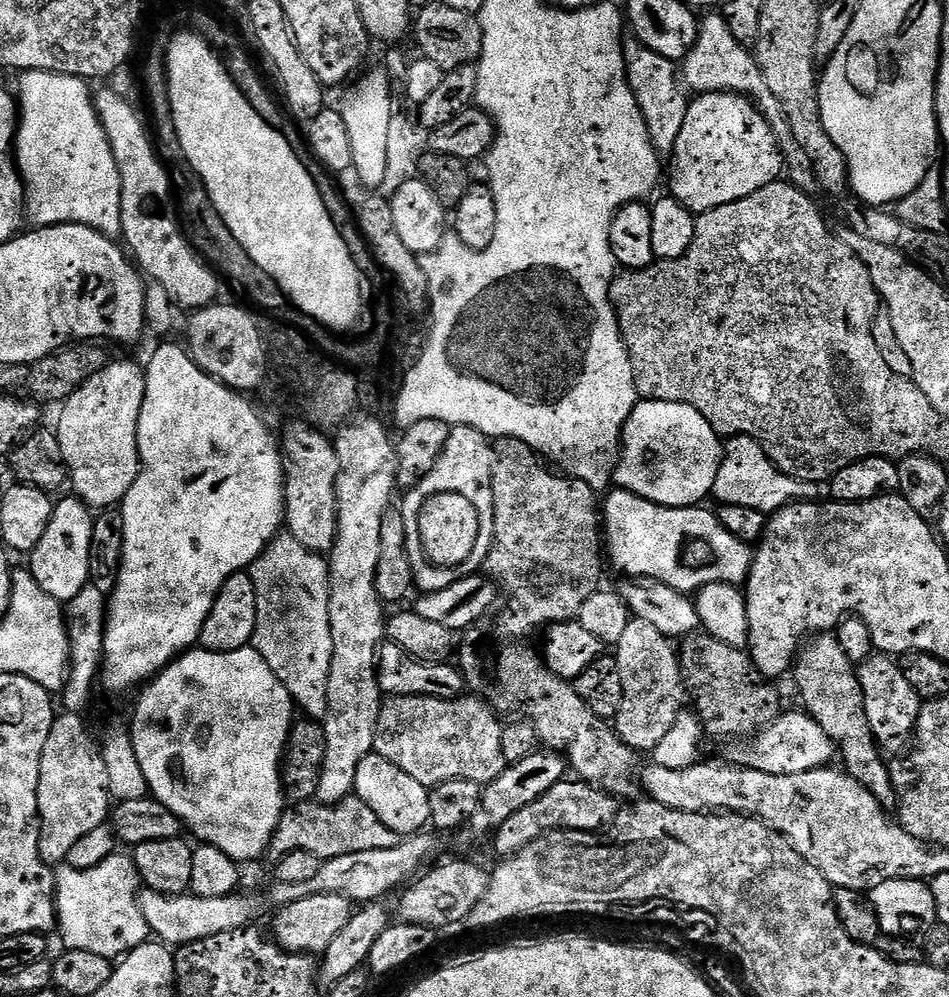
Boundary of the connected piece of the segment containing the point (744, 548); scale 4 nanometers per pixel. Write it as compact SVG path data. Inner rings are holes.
M623 490L609 491L603 497L602 536L606 541L607 559L609 556L613 566L624 572L620 574L628 578L657 580L659 584L665 584L685 594L695 594L711 584L743 585L752 565L753 549L734 538L734 534L730 534L730 530L722 526L715 511L707 512L704 506L667 508Z

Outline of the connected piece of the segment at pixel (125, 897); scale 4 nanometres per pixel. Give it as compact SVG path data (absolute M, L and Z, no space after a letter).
M117 852L102 865L78 871L59 865L56 878L57 929L66 950L89 950L111 960L127 955L151 937L140 906L142 885L135 859Z

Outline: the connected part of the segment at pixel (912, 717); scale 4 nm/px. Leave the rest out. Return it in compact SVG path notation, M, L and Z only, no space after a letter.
M873 654L871 658L859 665L858 675L866 706L866 722L870 722L872 735L876 737L885 753L903 753L909 747L909 737L916 731L922 703L920 696L914 694L910 682L906 682L906 674L902 674L899 663L887 654Z

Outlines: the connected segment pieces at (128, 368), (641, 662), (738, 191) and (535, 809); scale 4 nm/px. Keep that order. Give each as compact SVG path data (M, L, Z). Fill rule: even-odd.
M113 359L59 405L60 421L54 431L68 467L70 488L77 500L93 510L115 509L140 473L138 418L146 398L145 371L143 363Z
M632 618L629 619L620 641L614 645L614 655L622 674L622 706L614 721L614 727L620 736L620 741L626 746L636 749L640 754L651 753L653 748L660 745L662 738L666 738L666 734L674 726L677 715L682 708L680 696L676 693L676 684L678 688L678 681L681 679L680 669L676 666L668 668L668 664L675 665L678 660L677 649L674 644L672 648L672 644L673 641L662 635L656 627L650 626L650 622L642 622ZM632 668L652 669L648 673L644 673L635 672Z
M706 92L697 95L686 110L686 122L670 153L671 196L693 214L713 212L718 206L738 202L767 184L781 179L782 145L764 113L738 92Z
M565 778L560 783L550 786L542 798L530 802L518 814L506 818L501 828L496 829L497 857L507 858L520 852L530 842L547 832L559 832L561 830L582 830L583 832L600 832L614 817L618 811L617 797L606 794L604 789L595 788L593 784L586 784L576 778Z

